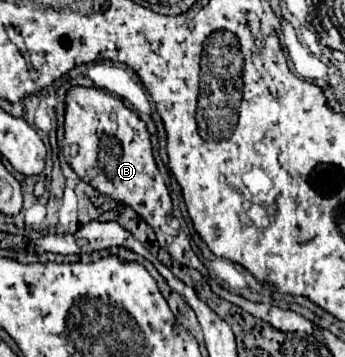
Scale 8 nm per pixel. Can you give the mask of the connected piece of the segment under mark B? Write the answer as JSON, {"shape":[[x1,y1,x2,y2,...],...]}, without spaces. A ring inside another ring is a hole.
{"shape":[[71,86,65,94,65,142,63,142,63,154,65,160,71,164,75,174,89,182,99,192,125,202,131,206,157,234,157,242,163,250,167,250,177,262,183,266,199,270,211,284,213,292,221,298,229,300,231,304,241,306,249,314,269,322,277,330,283,332,297,332,303,324,303,316,293,310,281,310,273,304,261,304,261,302,249,302,243,296,231,294,223,290,207,272,207,268,199,262,195,256,189,240,177,240,179,236,179,222,173,218,171,212,171,196,169,190,157,170,153,148,151,148,151,134,147,130,147,124,129,110,119,98,99,90,99,88,85,88,85,86],[99,146,101,146,101,160,99,160]]}

